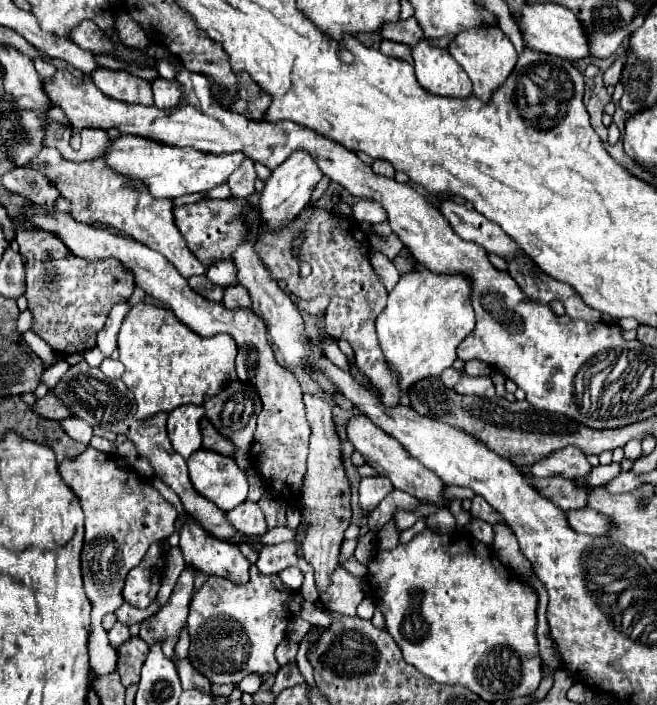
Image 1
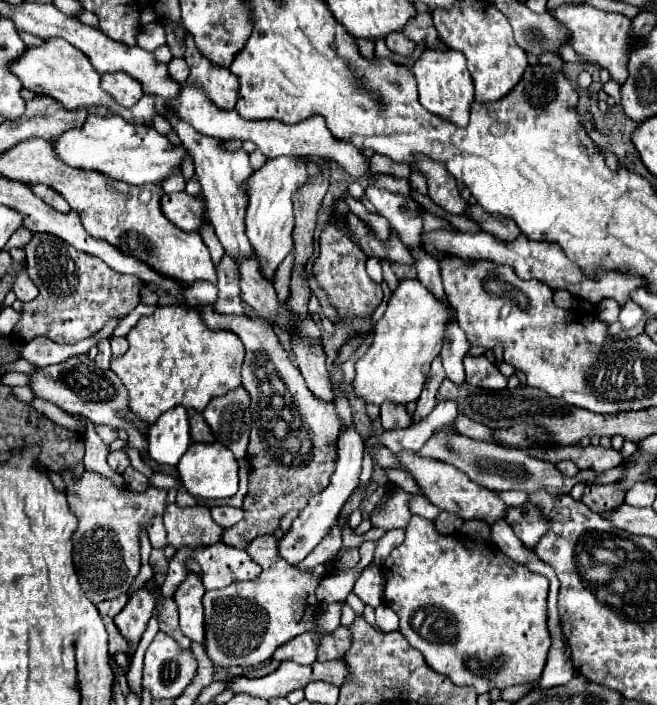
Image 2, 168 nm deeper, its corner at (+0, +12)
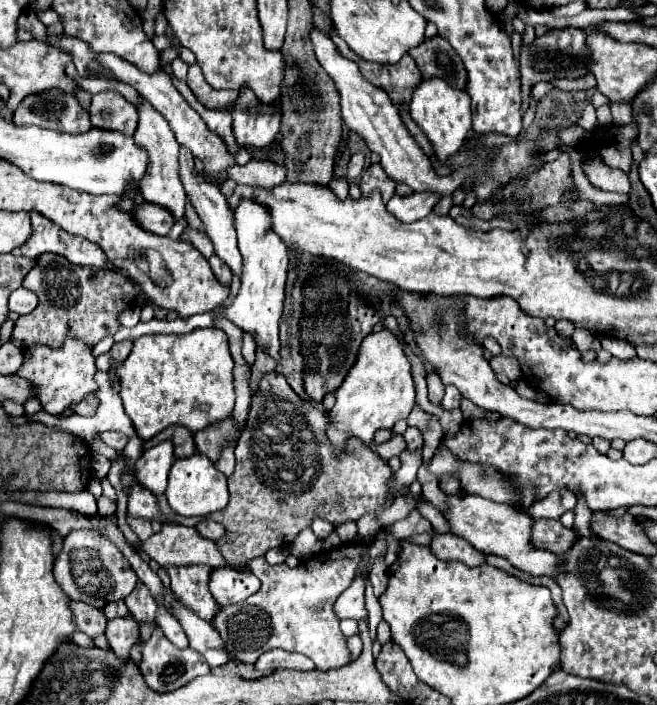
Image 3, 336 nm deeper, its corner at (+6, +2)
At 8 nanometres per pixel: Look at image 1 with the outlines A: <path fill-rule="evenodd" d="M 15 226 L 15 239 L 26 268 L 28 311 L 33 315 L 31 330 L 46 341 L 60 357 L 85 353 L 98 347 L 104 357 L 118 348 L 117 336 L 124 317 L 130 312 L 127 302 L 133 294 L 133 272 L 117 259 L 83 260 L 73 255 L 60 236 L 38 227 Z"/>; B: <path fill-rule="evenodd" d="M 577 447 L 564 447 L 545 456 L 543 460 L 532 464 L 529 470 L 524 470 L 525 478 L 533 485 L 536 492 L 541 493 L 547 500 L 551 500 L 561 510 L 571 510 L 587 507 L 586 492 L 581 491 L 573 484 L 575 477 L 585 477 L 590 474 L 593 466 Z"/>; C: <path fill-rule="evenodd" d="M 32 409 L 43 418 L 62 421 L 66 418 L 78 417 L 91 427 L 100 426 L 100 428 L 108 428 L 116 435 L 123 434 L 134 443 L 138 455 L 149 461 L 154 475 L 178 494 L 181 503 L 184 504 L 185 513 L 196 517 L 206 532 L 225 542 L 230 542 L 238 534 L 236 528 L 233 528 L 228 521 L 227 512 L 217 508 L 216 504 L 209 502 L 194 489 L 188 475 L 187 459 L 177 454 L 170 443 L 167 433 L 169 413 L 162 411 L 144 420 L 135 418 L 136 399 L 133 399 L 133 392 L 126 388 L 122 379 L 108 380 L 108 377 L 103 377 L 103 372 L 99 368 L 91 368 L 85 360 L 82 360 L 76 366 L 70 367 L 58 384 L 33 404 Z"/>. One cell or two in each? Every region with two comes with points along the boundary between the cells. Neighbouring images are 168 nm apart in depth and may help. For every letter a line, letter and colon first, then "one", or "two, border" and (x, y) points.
A: two, border (126, 301), (116, 303), (109, 310), (101, 329), (96, 335), (96, 346)
B: two, border (527, 470), (536, 476), (560, 475), (572, 480)
C: two, border (53, 389), (55, 395), (71, 409), (75, 416)

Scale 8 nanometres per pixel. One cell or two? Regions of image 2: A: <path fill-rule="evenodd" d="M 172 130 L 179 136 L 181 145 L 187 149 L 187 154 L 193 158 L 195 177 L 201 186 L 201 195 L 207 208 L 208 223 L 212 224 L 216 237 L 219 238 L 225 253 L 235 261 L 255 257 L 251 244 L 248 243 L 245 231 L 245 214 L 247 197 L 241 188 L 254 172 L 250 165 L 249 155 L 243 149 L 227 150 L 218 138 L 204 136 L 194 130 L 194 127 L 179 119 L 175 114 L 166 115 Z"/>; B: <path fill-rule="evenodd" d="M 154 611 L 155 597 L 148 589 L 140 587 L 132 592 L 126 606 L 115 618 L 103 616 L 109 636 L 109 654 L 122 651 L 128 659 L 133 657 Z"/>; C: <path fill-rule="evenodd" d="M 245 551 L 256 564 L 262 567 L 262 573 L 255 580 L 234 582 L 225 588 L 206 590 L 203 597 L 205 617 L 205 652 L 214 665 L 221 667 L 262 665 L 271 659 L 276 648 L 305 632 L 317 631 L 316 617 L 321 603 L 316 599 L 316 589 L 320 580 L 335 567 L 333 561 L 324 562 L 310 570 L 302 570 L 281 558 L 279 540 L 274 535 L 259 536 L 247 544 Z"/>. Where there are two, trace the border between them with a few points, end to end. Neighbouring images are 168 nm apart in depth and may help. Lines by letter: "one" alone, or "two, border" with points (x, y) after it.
A: one
B: two, border (113, 618), (113, 624), (128, 645), (126, 653)
C: one

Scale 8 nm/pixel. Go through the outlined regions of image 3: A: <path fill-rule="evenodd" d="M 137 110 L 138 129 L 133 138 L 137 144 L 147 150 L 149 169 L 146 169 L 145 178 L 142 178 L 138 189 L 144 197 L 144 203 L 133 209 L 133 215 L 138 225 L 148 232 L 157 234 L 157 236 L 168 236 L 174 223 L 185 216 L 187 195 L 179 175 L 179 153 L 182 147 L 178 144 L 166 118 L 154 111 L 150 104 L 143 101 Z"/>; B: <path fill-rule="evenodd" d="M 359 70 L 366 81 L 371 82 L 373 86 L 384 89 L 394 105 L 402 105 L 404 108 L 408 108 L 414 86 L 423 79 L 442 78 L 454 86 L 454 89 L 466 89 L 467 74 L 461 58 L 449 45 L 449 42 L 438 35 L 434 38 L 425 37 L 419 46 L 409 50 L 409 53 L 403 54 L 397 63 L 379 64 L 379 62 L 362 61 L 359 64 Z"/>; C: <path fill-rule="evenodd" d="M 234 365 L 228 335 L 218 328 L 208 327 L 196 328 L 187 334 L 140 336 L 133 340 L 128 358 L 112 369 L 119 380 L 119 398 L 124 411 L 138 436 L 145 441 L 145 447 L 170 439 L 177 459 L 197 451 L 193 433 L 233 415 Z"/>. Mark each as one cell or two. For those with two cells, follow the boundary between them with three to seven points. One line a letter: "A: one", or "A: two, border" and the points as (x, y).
A: two, border (144, 201), (157, 203), (165, 207), (177, 219)
B: two, border (409, 52), (409, 56), (423, 78)
C: two, border (192, 433), (183, 425), (171, 424), (145, 441)

